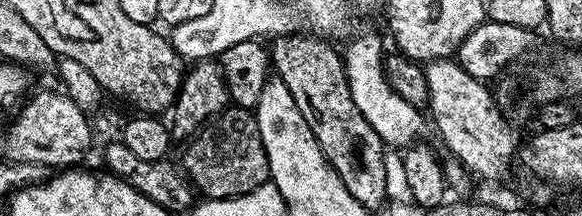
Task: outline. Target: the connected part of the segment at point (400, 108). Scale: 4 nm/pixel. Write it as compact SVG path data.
M365 34L362 38L355 39L343 50L343 61L345 75L351 88L351 100L355 100L355 108L363 112L367 124L375 128L386 147L406 148L416 143L422 137L420 134L425 130L425 122L427 126L426 115L401 99L385 79L380 40L373 34Z

